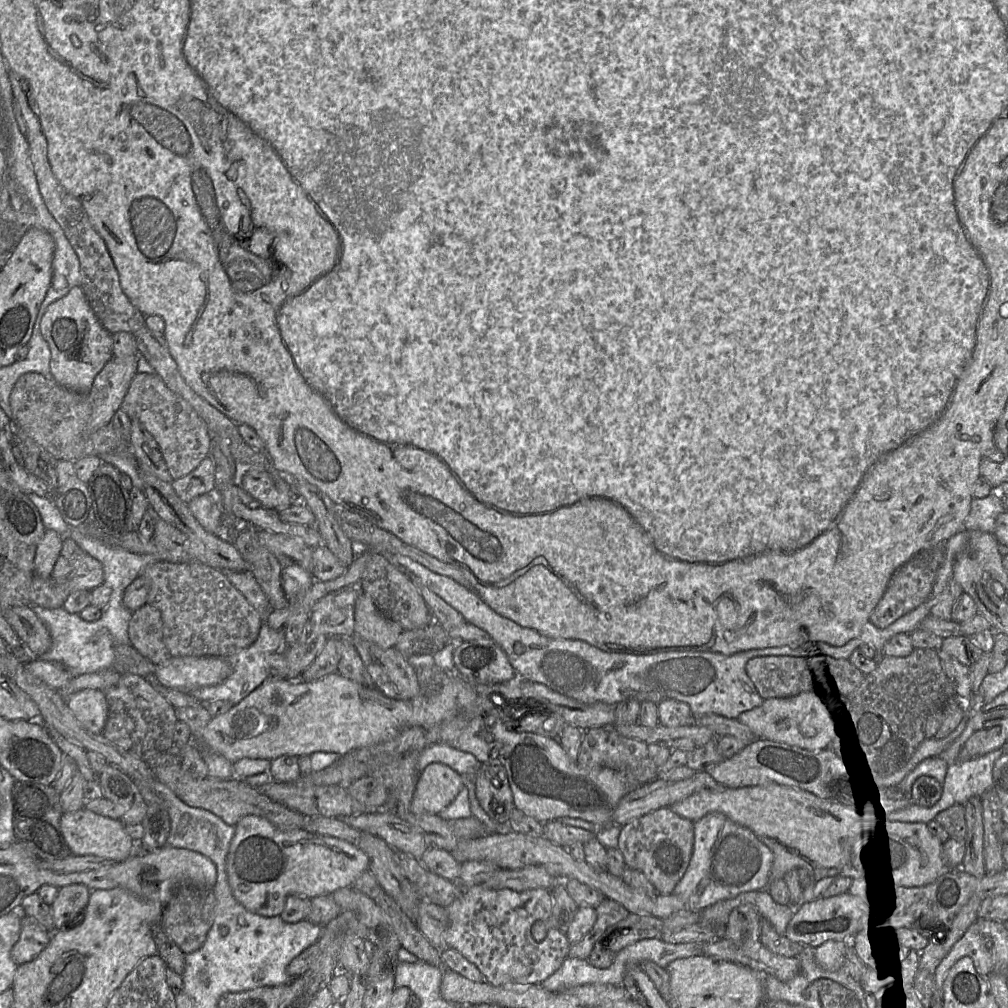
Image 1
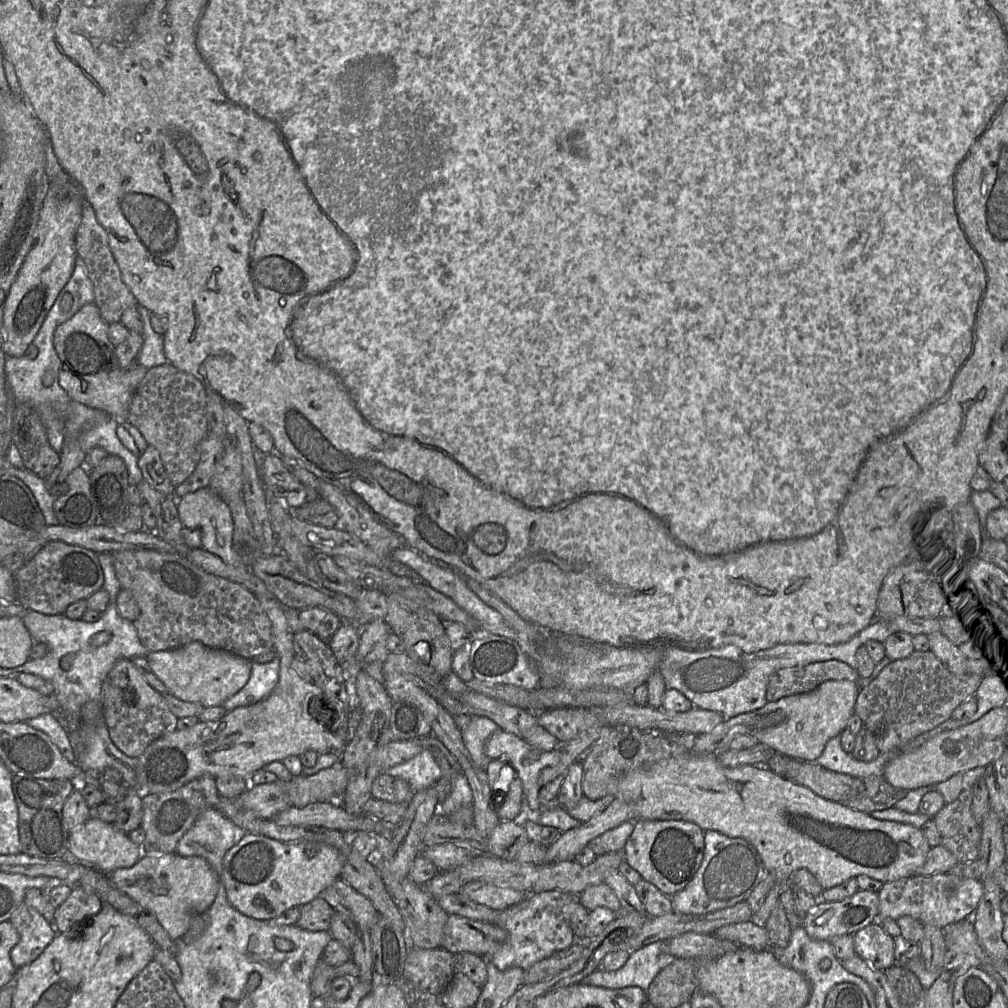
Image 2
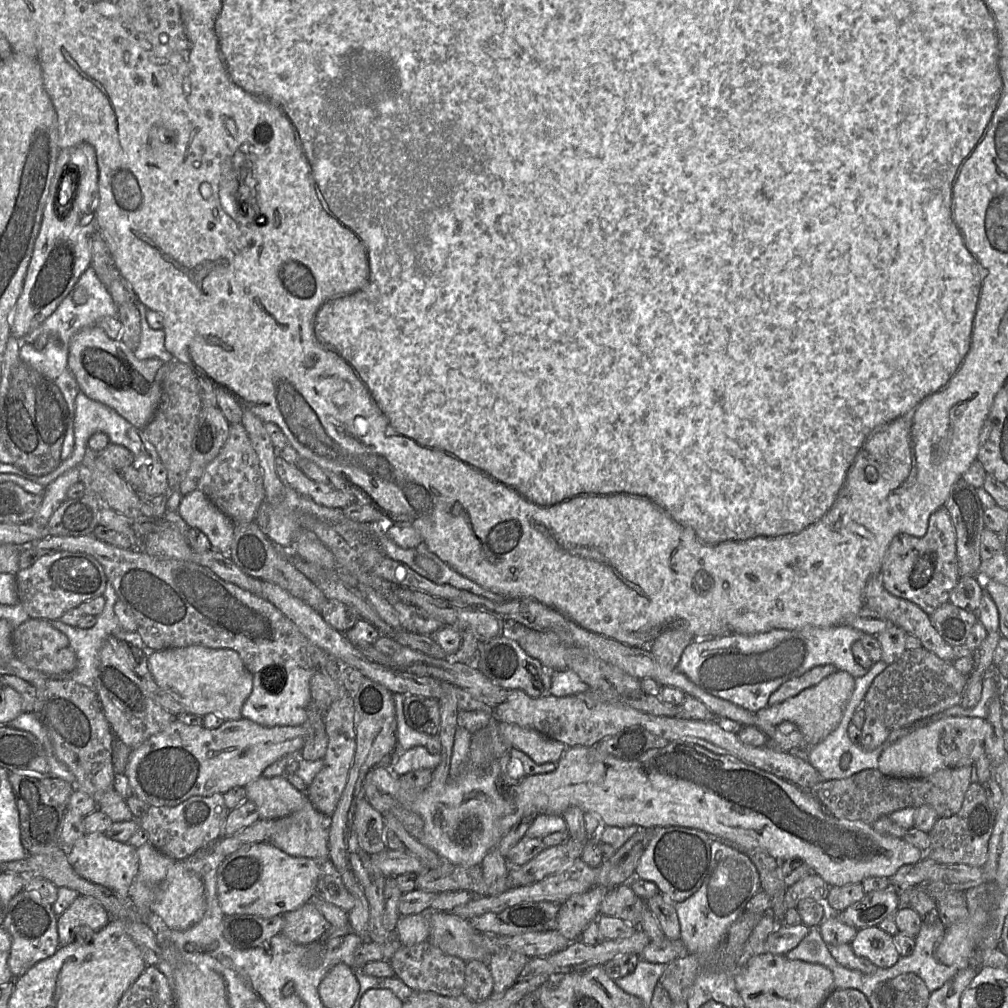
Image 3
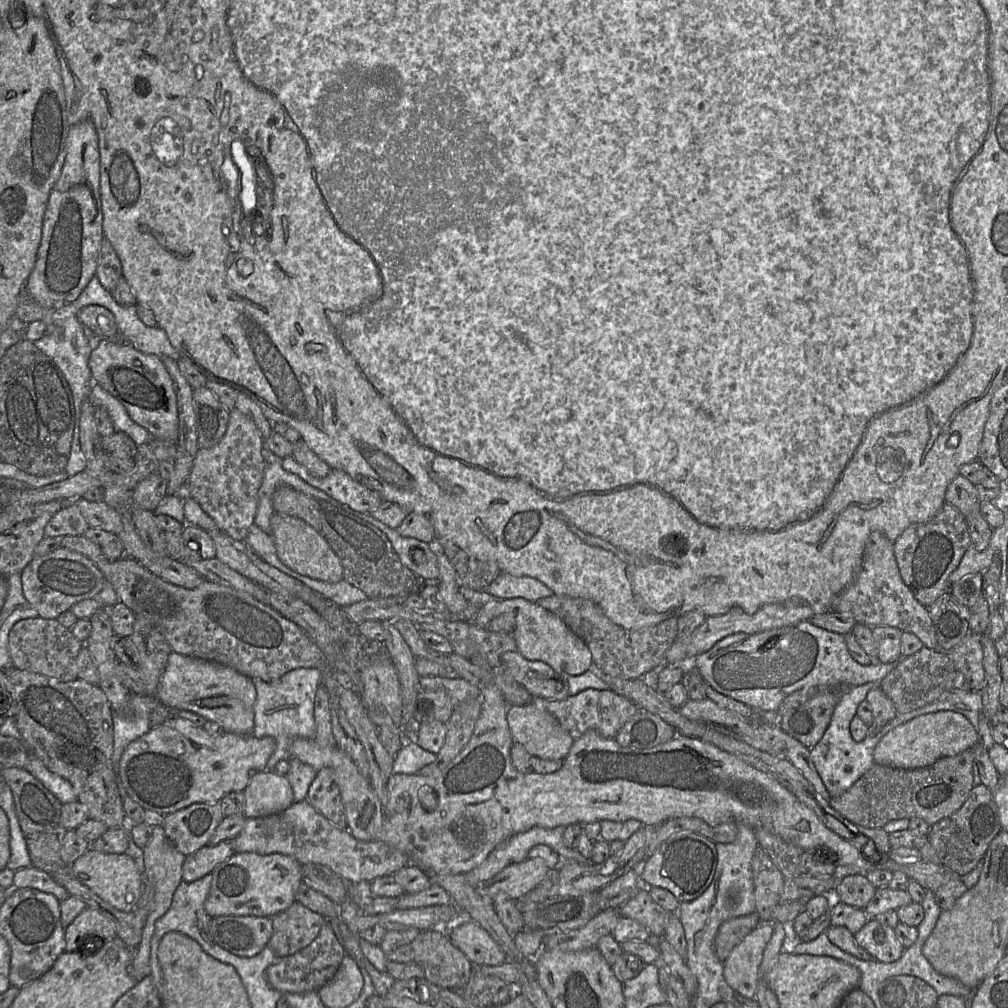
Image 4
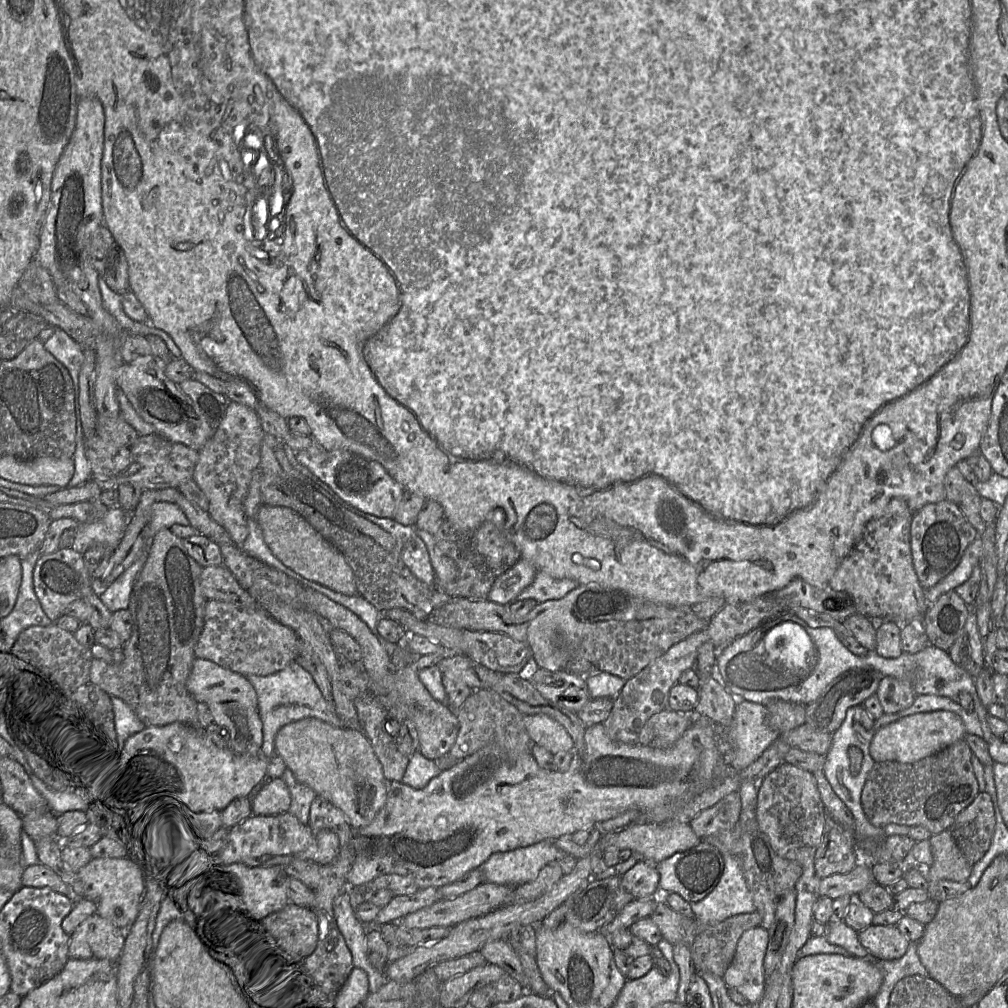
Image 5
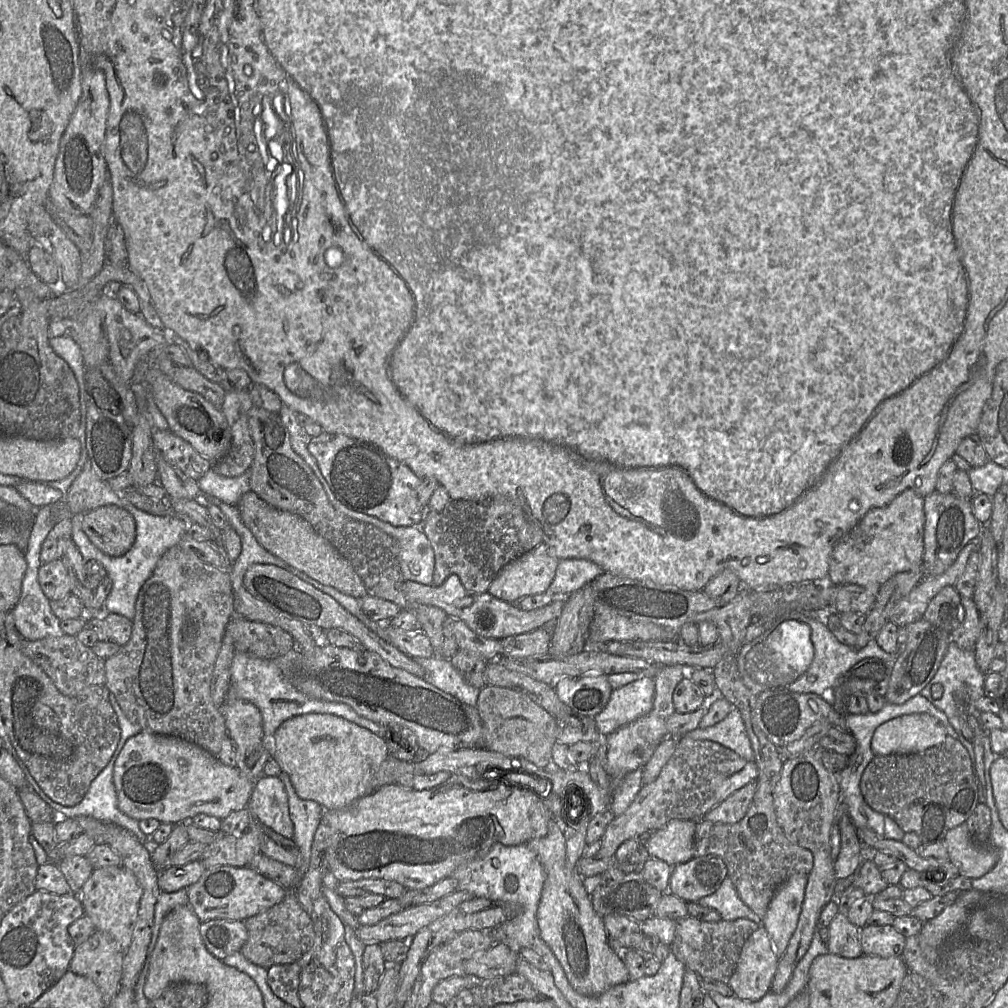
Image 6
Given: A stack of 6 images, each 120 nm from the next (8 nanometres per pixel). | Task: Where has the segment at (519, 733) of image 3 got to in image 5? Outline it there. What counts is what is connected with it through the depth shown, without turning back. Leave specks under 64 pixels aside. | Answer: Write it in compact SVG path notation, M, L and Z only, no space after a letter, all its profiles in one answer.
M544 714L524 715L524 727L533 741L553 754L573 751L574 740L565 727Z

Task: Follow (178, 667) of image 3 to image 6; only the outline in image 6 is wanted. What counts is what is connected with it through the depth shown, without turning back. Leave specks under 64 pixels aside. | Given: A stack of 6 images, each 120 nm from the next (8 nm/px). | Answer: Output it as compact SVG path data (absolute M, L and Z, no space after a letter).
M240 699L227 700L221 709L227 734L236 746L236 767L255 784L270 759L262 743L262 715L254 704Z

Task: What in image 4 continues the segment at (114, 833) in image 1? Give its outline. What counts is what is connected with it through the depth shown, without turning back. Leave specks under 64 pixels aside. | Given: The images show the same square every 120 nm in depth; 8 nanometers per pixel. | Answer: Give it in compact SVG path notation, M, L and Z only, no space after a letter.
M89 848L71 865L74 876L102 900L116 909L133 912L143 893L143 876L127 854L108 854Z

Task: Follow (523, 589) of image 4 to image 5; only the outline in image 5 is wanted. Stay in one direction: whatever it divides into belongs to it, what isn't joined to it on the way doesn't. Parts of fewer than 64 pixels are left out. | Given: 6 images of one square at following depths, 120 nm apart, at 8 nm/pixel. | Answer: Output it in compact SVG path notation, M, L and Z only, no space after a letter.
M538 571L532 584L525 588L517 599L534 599L538 603L560 599L579 585L576 580L557 579L545 572Z

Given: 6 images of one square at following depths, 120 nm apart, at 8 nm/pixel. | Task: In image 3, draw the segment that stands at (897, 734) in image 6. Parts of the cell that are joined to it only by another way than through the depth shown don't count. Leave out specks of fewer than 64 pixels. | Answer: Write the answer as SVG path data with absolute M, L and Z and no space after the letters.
M947 717L920 727L900 738L879 757L878 769L887 776L898 778L926 777L942 768L973 766L985 753L987 721L972 717Z

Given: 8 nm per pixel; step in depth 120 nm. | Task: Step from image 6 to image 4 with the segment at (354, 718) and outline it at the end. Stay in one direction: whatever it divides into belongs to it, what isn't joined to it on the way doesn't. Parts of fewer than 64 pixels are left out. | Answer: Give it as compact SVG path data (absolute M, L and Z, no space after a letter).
M323 667L296 668L269 682L259 678L253 679L256 699L252 734L257 738L270 736L276 742L265 771L273 771L280 760L291 758L290 745L294 739L314 737L316 731L314 701L318 688L324 683L326 672Z

